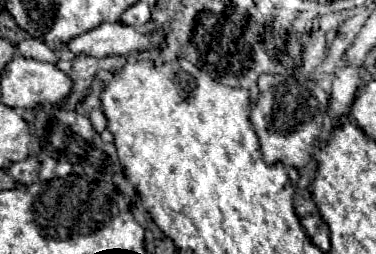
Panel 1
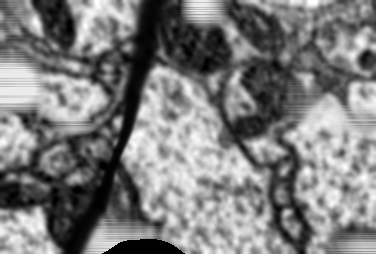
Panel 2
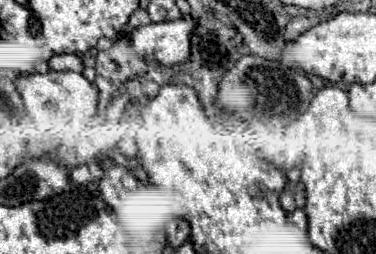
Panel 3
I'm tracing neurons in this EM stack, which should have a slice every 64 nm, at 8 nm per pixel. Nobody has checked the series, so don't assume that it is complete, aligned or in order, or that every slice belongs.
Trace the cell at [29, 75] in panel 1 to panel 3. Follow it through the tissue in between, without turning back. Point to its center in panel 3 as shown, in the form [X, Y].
[59, 103]

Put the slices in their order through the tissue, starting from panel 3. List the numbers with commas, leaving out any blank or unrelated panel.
3, 2, 1

